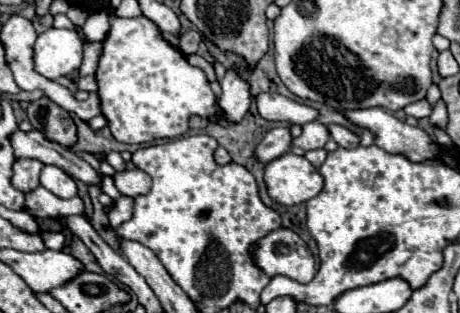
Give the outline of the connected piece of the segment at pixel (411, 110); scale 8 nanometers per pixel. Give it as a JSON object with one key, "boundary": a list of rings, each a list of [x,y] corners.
{"boundary":[[[419,100],[419,102],[407,105],[405,112],[414,118],[425,118],[425,116],[429,116],[429,108],[431,106],[427,104],[427,100]]]}

